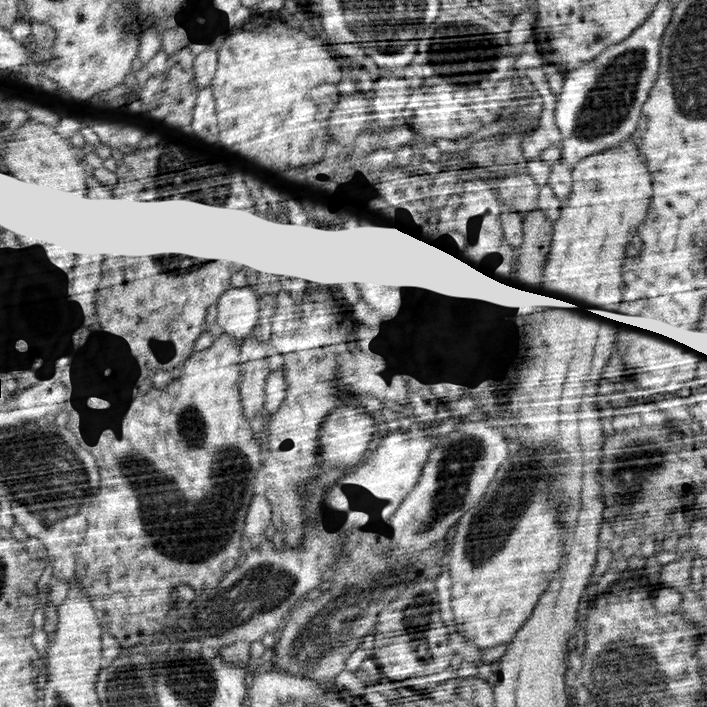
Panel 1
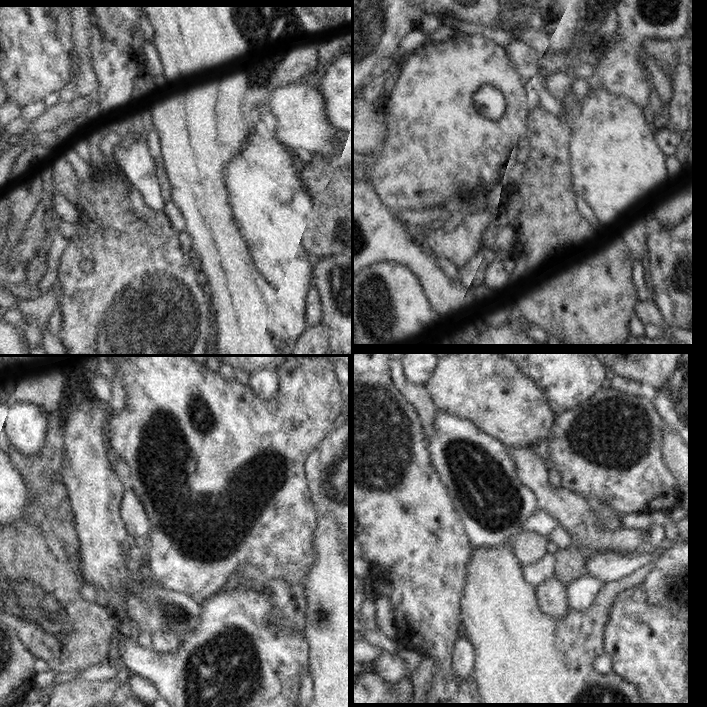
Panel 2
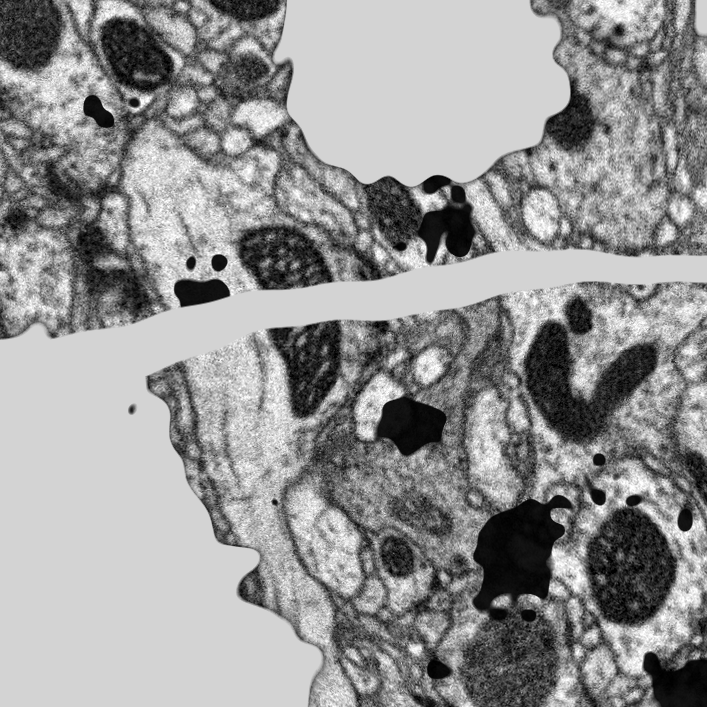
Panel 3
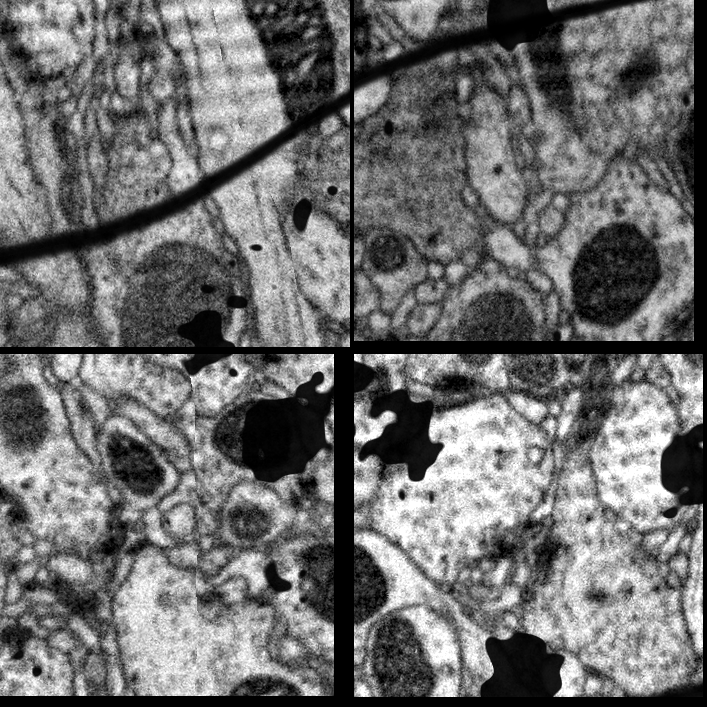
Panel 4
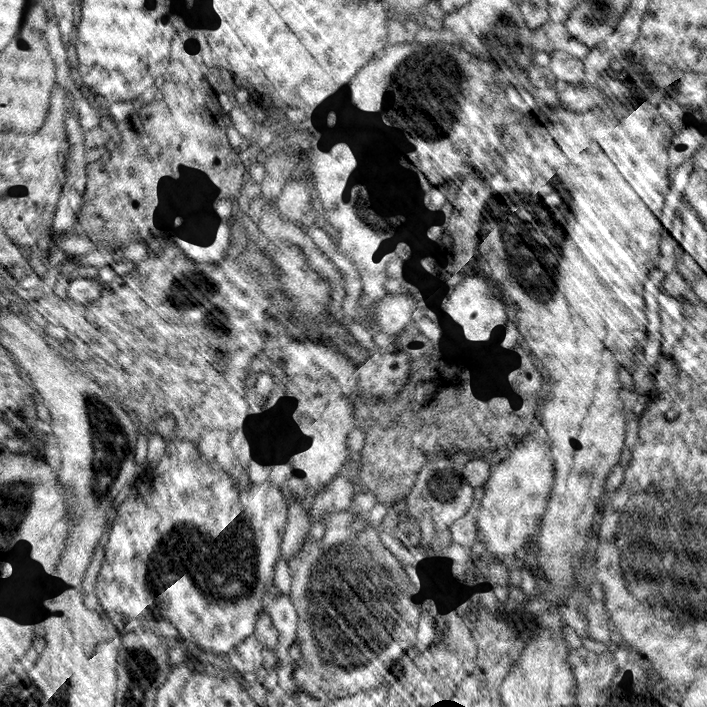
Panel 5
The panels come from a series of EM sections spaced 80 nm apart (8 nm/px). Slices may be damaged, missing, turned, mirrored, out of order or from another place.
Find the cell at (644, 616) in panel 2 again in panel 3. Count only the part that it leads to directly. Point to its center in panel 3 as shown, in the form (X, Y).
(299, 196)

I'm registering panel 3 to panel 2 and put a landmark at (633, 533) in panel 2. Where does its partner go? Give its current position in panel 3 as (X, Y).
(278, 82)

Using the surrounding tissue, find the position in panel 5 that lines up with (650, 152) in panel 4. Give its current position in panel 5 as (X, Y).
(150, 445)

